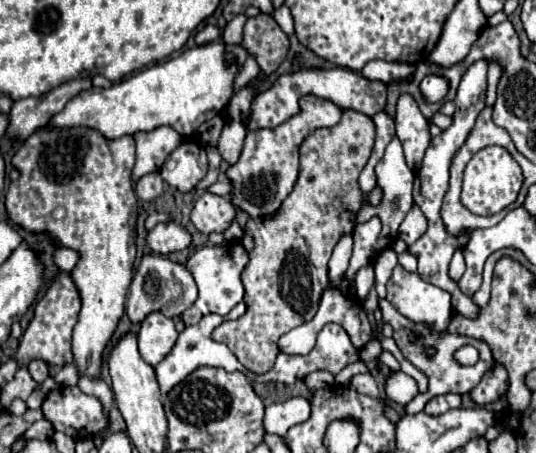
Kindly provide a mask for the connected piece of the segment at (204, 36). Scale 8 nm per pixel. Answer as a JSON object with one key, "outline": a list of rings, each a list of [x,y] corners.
{"outline":[[[206,25],[204,29],[200,29],[200,31],[196,33],[196,43],[198,43],[198,45],[206,45],[206,43],[212,43],[212,41],[216,41],[216,39],[218,39],[218,35],[220,35],[218,27]]]}

